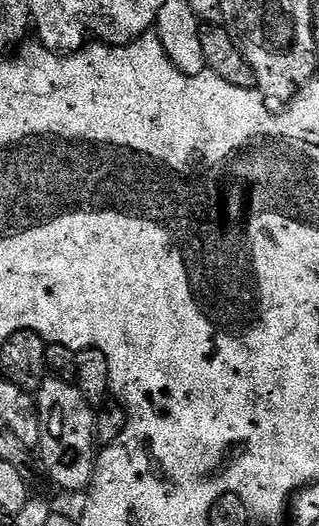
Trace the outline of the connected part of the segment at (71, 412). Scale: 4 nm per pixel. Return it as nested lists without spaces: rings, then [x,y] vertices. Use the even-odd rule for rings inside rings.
[[[48,377],[36,392],[39,423],[42,426],[40,456],[46,471],[66,491],[85,492],[96,466],[96,411],[73,382]]]

